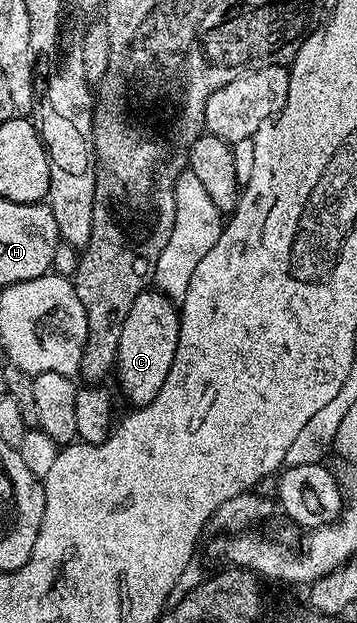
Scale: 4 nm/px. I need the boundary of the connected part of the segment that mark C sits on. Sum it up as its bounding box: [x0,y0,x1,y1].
[115,287,181,407]

